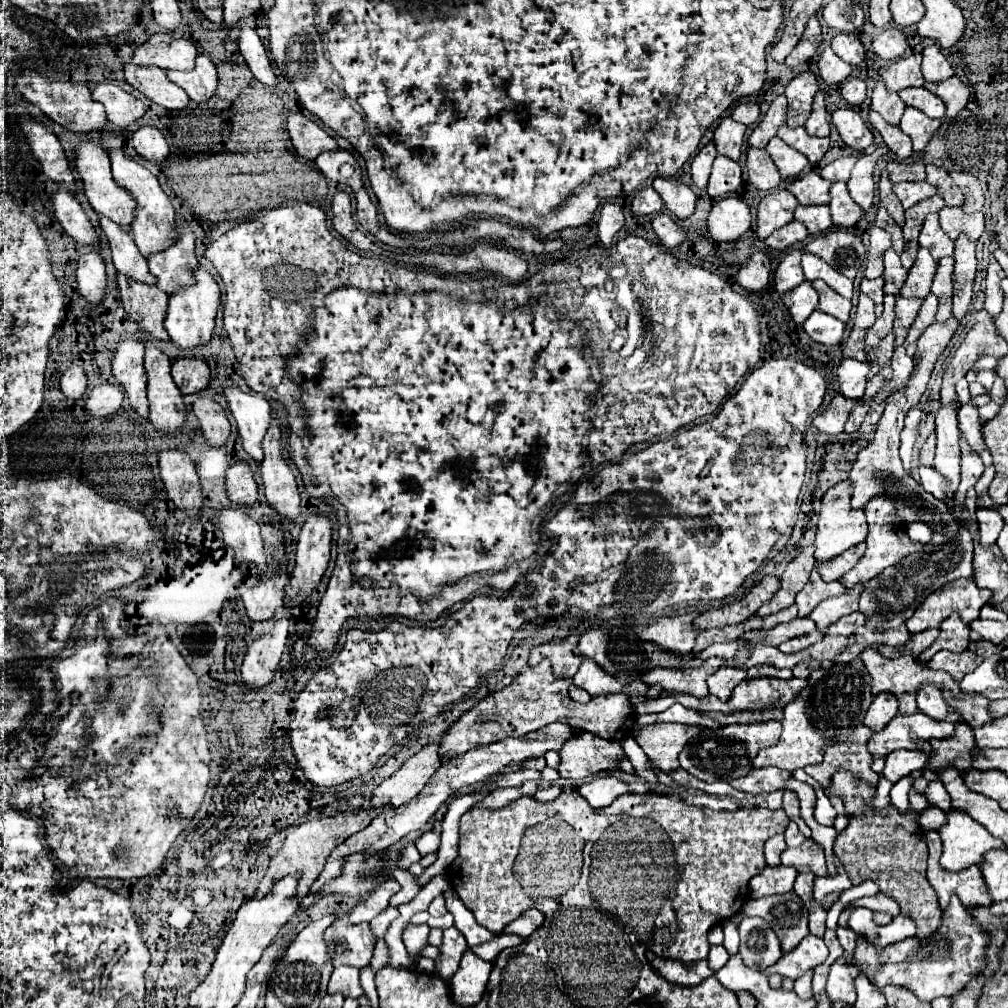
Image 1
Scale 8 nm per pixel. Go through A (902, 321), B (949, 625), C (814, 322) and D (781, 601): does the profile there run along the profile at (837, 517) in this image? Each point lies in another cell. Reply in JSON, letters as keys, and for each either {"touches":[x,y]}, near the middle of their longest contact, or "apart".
{"A":"apart","B":"apart","C":"apart","D":{"touches":[813,554]}}

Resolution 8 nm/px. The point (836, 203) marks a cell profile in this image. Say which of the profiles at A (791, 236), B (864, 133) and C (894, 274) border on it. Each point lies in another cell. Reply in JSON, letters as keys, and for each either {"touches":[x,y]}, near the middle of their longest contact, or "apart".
{"A":"apart","B":"apart","C":"apart"}

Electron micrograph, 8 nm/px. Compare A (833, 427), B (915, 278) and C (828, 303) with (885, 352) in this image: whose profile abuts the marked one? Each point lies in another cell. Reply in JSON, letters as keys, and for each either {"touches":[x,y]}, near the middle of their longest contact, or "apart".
{"A":"apart","B":"apart","C":"apart"}

